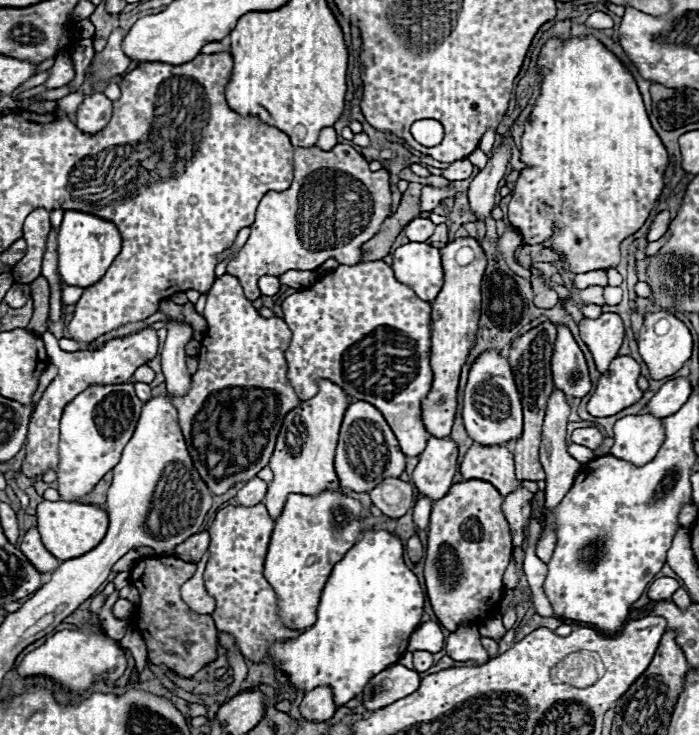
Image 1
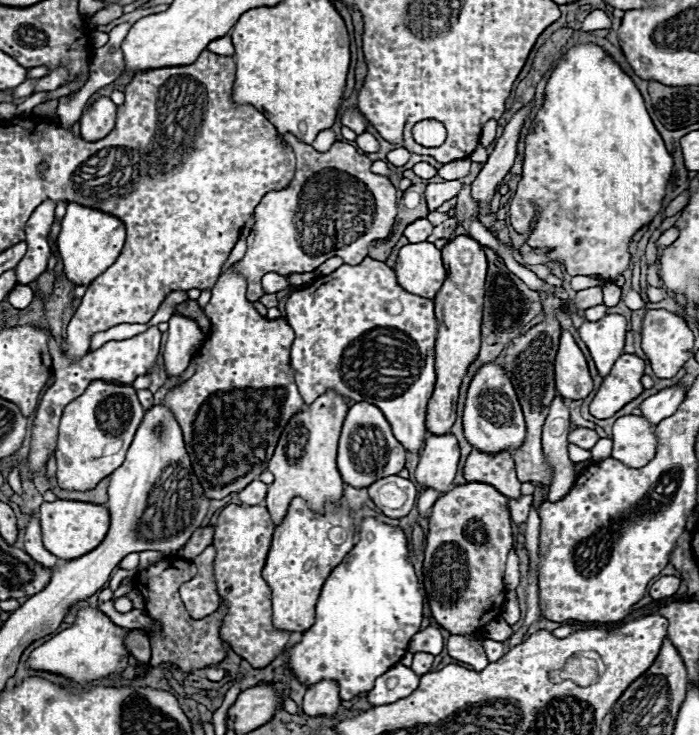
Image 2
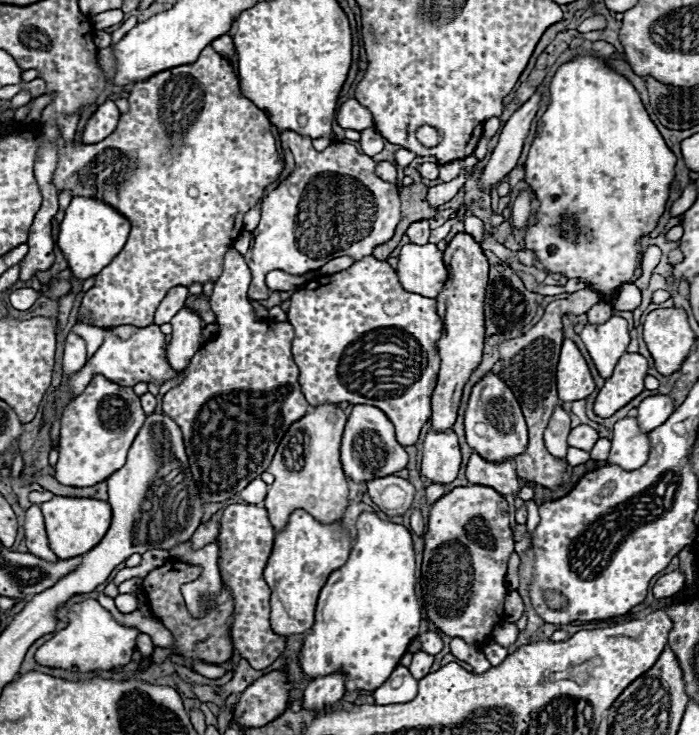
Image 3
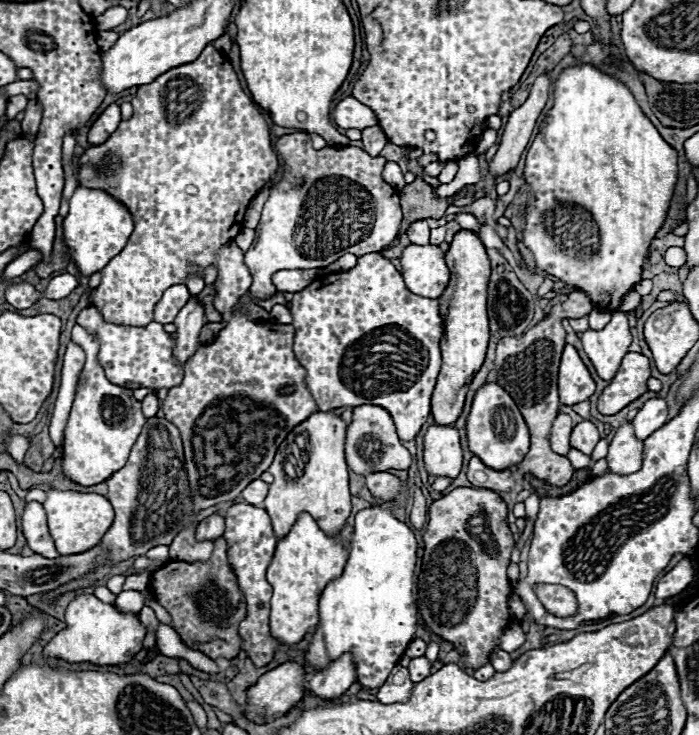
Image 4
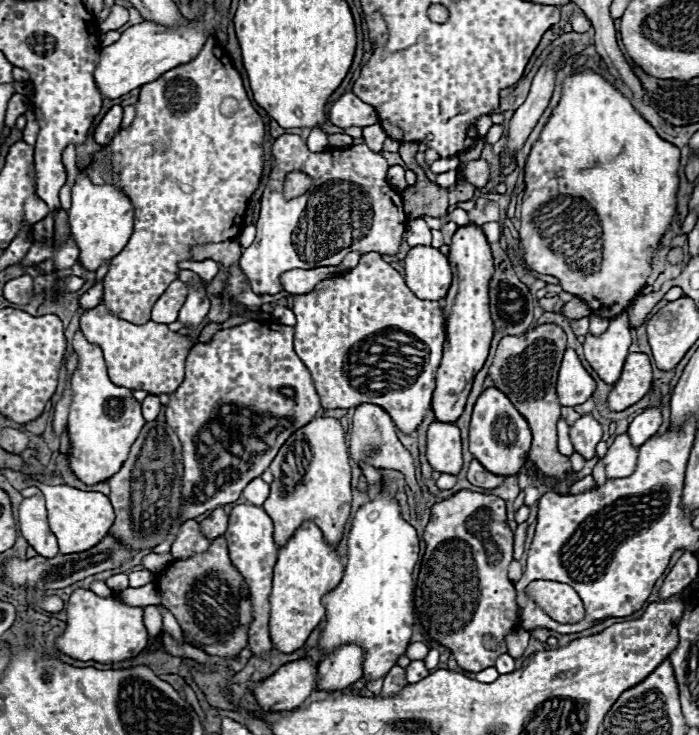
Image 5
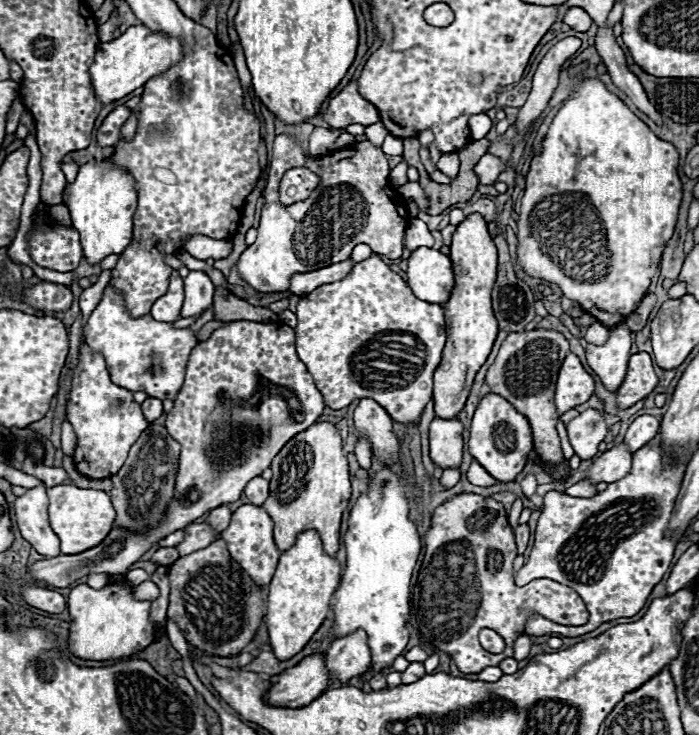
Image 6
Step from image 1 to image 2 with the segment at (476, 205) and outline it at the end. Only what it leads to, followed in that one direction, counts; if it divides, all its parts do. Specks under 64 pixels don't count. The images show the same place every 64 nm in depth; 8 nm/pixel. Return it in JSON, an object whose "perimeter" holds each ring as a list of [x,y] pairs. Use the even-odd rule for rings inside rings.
{"perimeter":[[[532,104],[524,106],[522,110],[518,110],[512,116],[512,120],[504,128],[502,136],[496,140],[496,146],[494,146],[492,154],[488,156],[488,162],[480,170],[478,178],[472,182],[472,198],[474,198],[474,202],[480,208],[484,208],[484,206],[488,206],[492,202],[494,192],[498,190],[500,182],[510,172],[510,168],[514,164],[514,158],[516,158],[518,134],[520,134],[520,128],[522,128],[522,124],[524,124],[530,108],[532,108]]]}

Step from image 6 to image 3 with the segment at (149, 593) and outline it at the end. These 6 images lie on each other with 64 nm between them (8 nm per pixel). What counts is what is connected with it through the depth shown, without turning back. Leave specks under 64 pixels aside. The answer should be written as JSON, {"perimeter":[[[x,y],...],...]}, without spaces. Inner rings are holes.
{"perimeter":[[[118,594],[118,596],[116,596],[116,608],[118,608],[120,612],[124,612],[124,614],[134,612],[134,610],[138,608],[138,604],[136,604],[136,594]]]}

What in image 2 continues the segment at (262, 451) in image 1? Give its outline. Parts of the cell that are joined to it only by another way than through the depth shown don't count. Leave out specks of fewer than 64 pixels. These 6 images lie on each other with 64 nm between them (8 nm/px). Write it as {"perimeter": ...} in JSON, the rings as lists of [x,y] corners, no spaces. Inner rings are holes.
{"perimeter":[[[232,268],[220,274],[212,288],[212,298],[204,308],[204,314],[210,318],[210,336],[194,356],[196,374],[186,380],[184,386],[170,390],[164,398],[164,404],[174,412],[184,432],[194,474],[202,480],[206,496],[214,500],[246,488],[250,480],[258,478],[268,468],[286,420],[290,420],[290,416],[300,412],[304,406],[290,368],[290,346],[294,342],[294,332],[284,318],[268,320],[260,316],[254,304],[246,300],[246,290],[244,276],[232,272]]]}

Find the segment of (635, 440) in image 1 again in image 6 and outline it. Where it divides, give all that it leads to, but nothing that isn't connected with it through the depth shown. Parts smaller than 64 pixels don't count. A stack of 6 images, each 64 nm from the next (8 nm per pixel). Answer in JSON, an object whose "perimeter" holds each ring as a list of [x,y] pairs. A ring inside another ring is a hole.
{"perimeter":[[[624,442],[614,444],[614,448],[606,450],[596,462],[590,466],[586,478],[594,484],[598,482],[614,482],[626,476],[632,468],[632,452]]]}

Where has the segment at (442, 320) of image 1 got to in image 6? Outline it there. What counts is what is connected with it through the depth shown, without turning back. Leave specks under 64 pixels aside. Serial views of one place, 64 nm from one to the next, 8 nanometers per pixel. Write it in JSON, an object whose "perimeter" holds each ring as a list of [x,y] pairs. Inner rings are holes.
{"perimeter":[[[478,214],[468,216],[454,232],[450,250],[452,250],[450,256],[458,256],[458,260],[454,260],[454,266],[460,266],[458,270],[462,270],[462,274],[456,284],[456,288],[458,288],[456,298],[446,304],[448,340],[444,346],[442,362],[434,372],[434,410],[436,410],[436,416],[444,418],[444,420],[456,418],[460,414],[460,410],[464,408],[462,400],[466,400],[466,392],[470,390],[476,372],[486,362],[486,358],[492,350],[492,344],[496,340],[496,334],[498,334],[498,324],[494,320],[492,304],[490,304],[490,292],[494,286],[498,254],[496,254],[496,246],[492,242],[492,238],[488,234],[484,218]]]}

